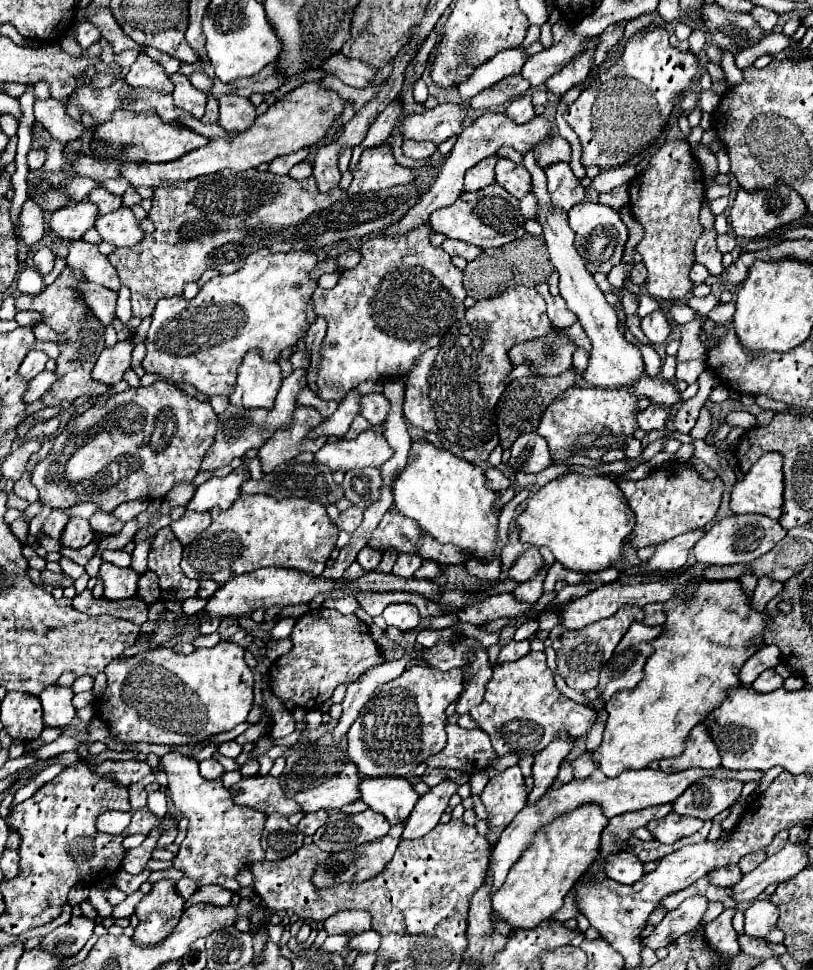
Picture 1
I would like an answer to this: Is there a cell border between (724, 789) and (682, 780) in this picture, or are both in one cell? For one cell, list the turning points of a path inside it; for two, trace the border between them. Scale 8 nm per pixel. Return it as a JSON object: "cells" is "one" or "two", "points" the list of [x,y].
{"cells":"two","points":[[674,804],[690,786],[699,785],[706,778],[733,780],[743,782],[743,784]]}

